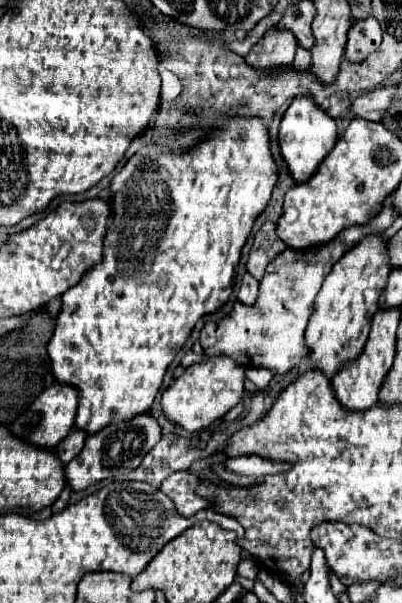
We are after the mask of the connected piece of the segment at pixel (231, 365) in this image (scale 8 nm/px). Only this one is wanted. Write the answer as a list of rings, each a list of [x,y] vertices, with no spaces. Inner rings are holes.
[[[218,354],[206,358],[204,362],[192,364],[184,370],[180,378],[172,382],[172,386],[162,394],[162,410],[164,414],[182,426],[188,432],[200,432],[208,428],[214,420],[222,418],[230,408],[234,408],[244,396],[244,368],[228,358],[226,354]]]

